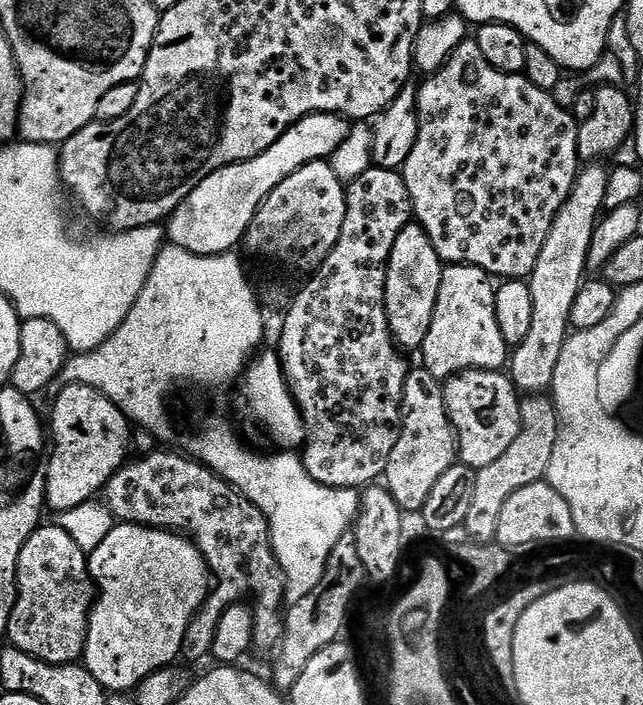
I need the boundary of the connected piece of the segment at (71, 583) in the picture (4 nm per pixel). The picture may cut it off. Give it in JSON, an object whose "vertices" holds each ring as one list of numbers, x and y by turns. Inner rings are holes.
{"vertices":[[55,523,47,524,30,534,26,546,22,546,16,575,16,605,8,623,7,639,11,647,39,660,51,664,74,664,83,657,84,647,88,644,88,620,92,617,92,609,98,599,98,589,88,572,89,553,83,552,78,542,66,534,66,530]]}

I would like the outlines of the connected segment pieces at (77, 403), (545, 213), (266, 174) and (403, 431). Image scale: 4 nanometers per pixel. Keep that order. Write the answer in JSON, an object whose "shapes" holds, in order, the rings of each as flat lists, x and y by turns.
{"shapes":[[[67,384,61,392,55,393,56,405,52,408,52,424,50,420,50,440,56,443,56,453,48,460,48,472,44,479,46,486,47,507,59,514,66,510,74,510,74,506,82,506,86,501,99,497,112,475,123,468,130,456,130,422,100,391,81,384]],[[469,38,450,54,450,58,441,68,431,73,428,80,416,92,416,109,418,110,418,138,414,142,414,150,410,150,410,158,406,158,402,175,406,182,406,190,412,199,412,214,415,223,421,224,440,255,445,265,469,264,478,266,493,278,504,280,524,280,531,277,534,266,538,262,538,254,542,254,542,246,550,234,550,226,558,214,558,210,566,202,570,190,576,181,576,173,582,161,578,154,578,121,569,109,564,108,552,97,551,92,534,86,523,74,513,74,494,70,486,58,482,58,482,50,478,50,475,39]],[[316,112,313,116,304,116,294,126,287,128,282,134,282,138,278,138,278,142,274,142,274,146,270,146,262,154,237,164,228,164,225,168,220,168,214,174,210,174,198,186,194,186,194,190,190,190,190,194,168,217,166,221,167,239,175,247,184,248,199,256,231,253,235,249,232,247,235,244,237,247,243,241,258,206,270,194,270,190,274,190,274,186,278,186,278,182,290,178,290,174,294,174,294,170,302,170,302,166,306,166,310,162,331,158,334,150,338,150,338,146,342,146,342,142,346,142,349,127,349,121,345,117,331,112]],[[423,366,411,369,404,383,404,405,400,411,400,437,382,480,389,494,405,514,423,513,430,490,458,462,456,432,446,410,444,384]]]}

